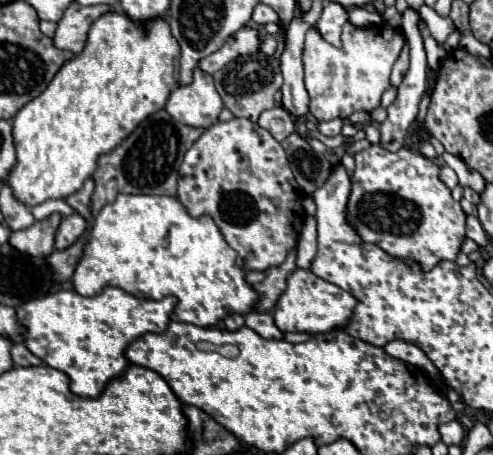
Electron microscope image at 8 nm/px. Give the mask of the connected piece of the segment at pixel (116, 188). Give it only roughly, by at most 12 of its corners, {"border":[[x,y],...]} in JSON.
{"border":[[166,110],[98,158],[90,216],[116,194],[176,196],[204,134]]}

